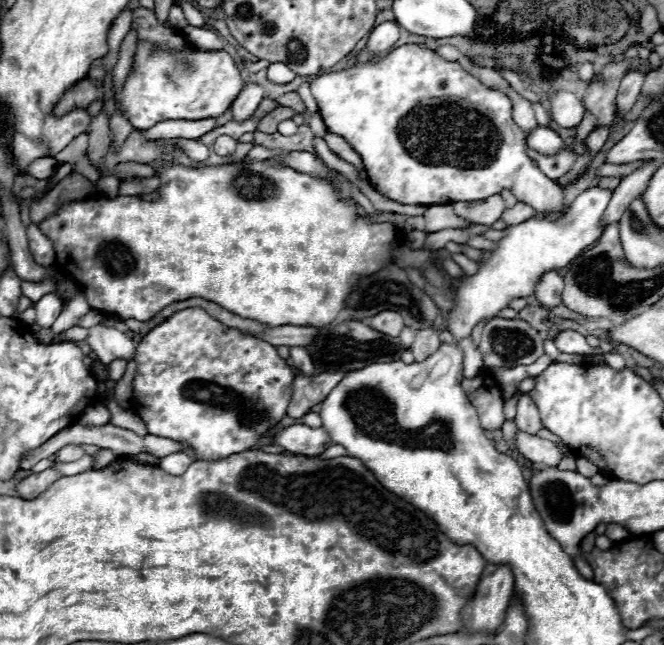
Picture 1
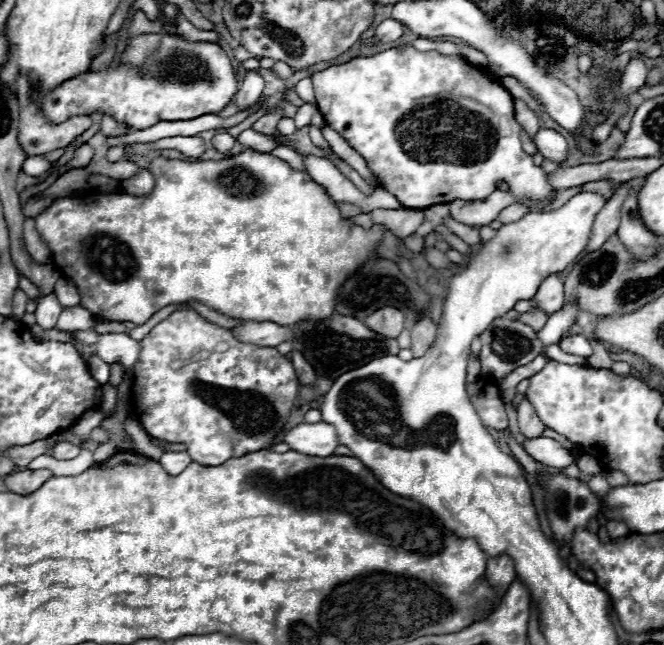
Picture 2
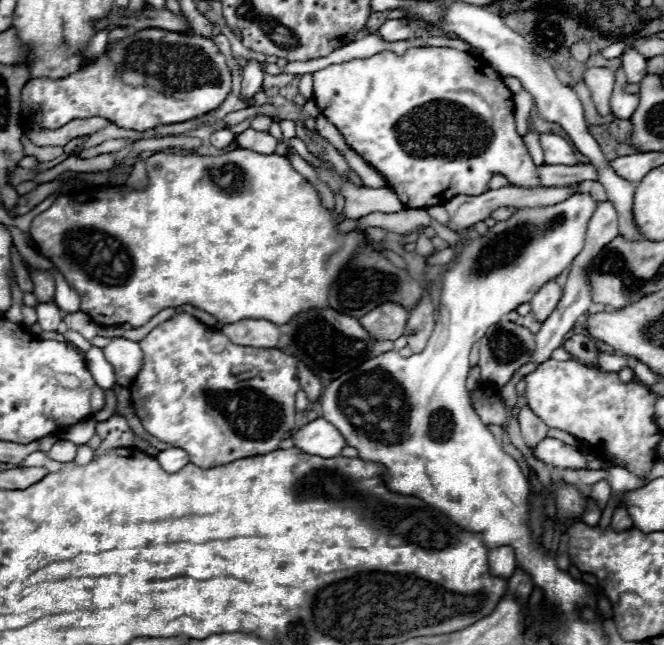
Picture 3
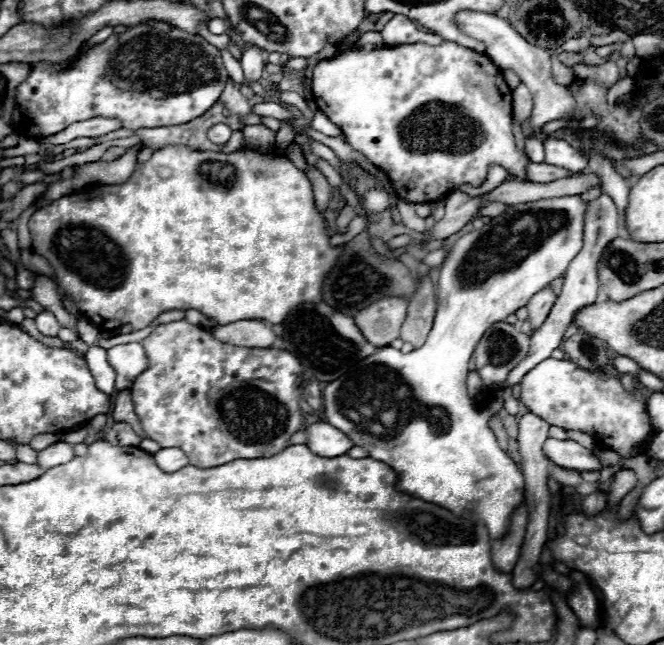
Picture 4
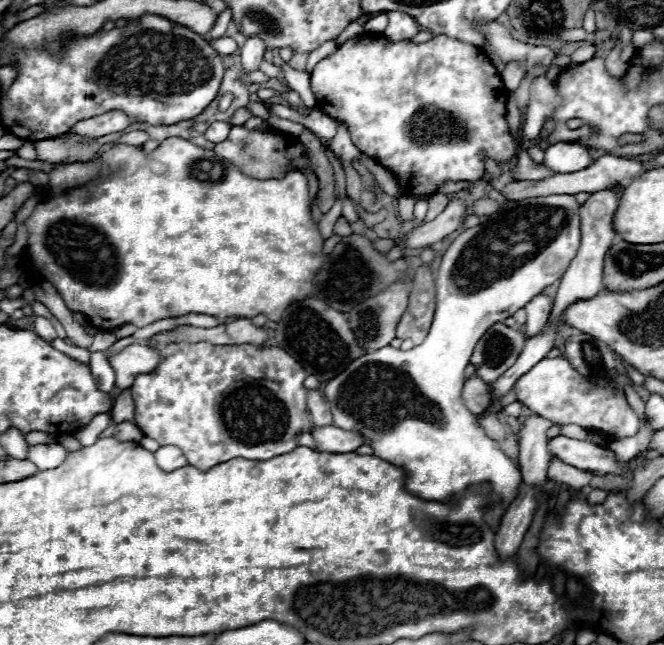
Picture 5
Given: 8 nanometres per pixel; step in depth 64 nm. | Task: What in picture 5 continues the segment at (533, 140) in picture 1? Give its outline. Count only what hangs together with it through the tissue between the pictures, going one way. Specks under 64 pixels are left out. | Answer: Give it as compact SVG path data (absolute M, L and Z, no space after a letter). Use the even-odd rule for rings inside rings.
M556 142L556 144L548 144L544 164L550 170L556 170L560 174L570 174L570 172L588 168L592 164L592 156L586 146L570 144L570 142Z

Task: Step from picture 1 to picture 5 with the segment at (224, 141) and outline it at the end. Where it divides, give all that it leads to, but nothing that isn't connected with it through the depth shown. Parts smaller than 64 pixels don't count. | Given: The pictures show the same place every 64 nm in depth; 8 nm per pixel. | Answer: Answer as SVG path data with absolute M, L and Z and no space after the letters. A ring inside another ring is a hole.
M214 122L208 130L206 130L206 140L218 144L218 142L224 142L228 138L228 132L230 132L230 124L226 122Z

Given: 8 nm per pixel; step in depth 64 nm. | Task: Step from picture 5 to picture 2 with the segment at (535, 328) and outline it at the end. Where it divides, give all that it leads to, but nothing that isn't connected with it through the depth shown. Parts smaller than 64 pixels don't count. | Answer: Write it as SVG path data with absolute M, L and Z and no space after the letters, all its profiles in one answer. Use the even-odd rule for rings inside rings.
M550 274L542 280L536 296L534 296L536 308L540 308L546 314L554 314L564 304L564 284L556 274Z

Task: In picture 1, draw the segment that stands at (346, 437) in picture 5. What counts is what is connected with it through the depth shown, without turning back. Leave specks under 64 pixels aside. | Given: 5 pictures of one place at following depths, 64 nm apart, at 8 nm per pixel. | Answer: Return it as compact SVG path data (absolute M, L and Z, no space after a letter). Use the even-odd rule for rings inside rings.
M292 424L288 428L282 428L276 436L272 446L280 446L294 454L322 454L330 442L330 436L324 428L310 428L306 424Z

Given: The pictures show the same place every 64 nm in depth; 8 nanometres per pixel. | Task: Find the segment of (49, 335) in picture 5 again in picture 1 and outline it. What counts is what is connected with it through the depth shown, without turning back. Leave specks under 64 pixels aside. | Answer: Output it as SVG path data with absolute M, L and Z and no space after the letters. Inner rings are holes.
M42 296L36 304L36 324L50 328L62 310L62 300L58 296Z

